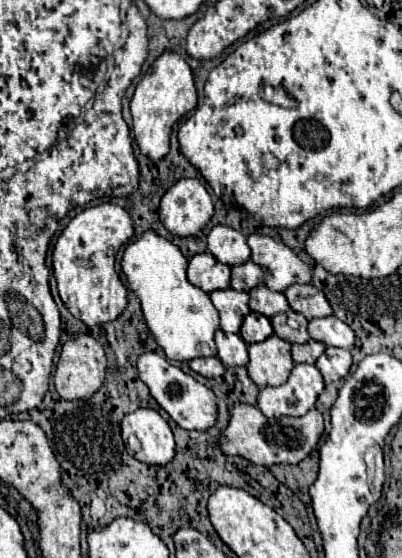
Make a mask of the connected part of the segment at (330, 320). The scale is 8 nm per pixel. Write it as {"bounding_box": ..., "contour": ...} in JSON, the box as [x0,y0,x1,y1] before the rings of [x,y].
{"bounding_box":[308,314,354,348],"contour":[[[334,314],[326,318],[314,318],[308,322],[308,334],[310,338],[328,344],[328,346],[340,346],[340,348],[352,348],[354,346],[354,330],[338,320]]]}

